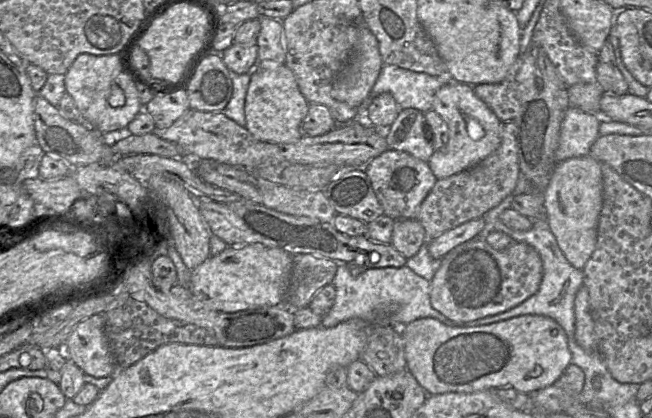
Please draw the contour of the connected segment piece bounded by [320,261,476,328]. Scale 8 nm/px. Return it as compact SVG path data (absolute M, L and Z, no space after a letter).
M336 262L338 267L332 281L336 296L333 306L322 318L321 327L331 328L352 318L374 322L378 314L386 314L394 328L402 328L420 318L434 318L451 326L476 326L476 320L468 323L454 323L433 308L430 301L430 282L407 266L372 268L359 275L353 275L347 268L346 262Z

